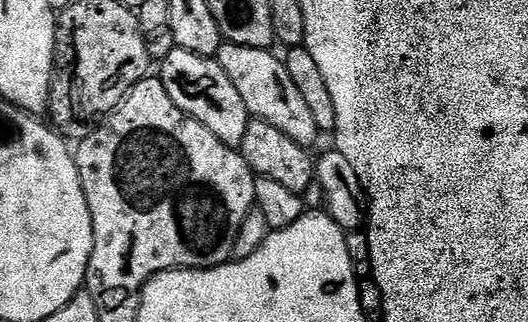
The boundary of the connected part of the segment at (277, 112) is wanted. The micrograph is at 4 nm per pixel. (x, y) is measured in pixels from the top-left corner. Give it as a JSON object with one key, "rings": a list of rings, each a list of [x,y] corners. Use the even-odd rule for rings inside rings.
{"rings":[[[225,42],[215,55],[215,61],[227,72],[231,84],[239,88],[239,96],[243,96],[243,104],[247,104],[253,118],[271,124],[271,128],[279,128],[283,136],[291,136],[295,144],[313,148],[317,142],[319,124],[311,112],[310,105],[303,100],[303,95],[291,80],[286,63],[276,58],[273,50],[259,48],[243,48],[243,44]]]}

